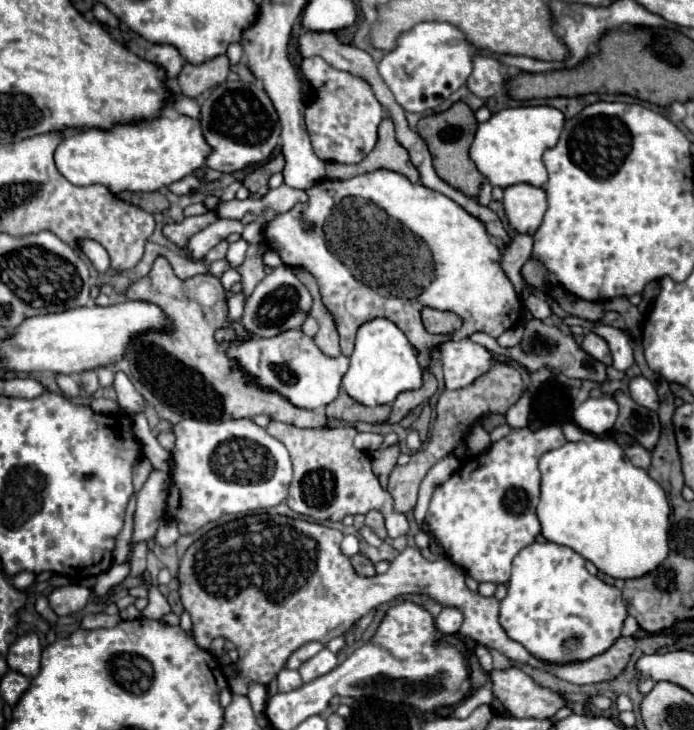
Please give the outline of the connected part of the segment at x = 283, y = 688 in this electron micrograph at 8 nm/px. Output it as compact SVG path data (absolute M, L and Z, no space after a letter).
M283 668L279 674L277 674L277 688L279 692L291 692L295 688L299 688L303 684L301 676L297 670L289 670L289 668Z

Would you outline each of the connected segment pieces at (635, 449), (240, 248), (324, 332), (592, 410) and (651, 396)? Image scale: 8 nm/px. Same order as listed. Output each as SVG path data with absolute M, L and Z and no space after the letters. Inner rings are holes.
M641 444L629 446L629 448L625 450L625 454L627 454L627 458L629 458L635 466L639 466L639 468L643 468L643 470L647 470L647 468L651 466L651 454L649 454Z
M240 238L238 241L229 245L225 258L232 268L235 268L243 263L246 257L247 248L248 243L245 242L243 238Z
M313 306L311 308L311 316L317 320L319 324L319 332L315 334L315 344L327 354L327 356L339 356L339 334L335 328L335 320L333 316L327 312L325 306Z
M611 394L601 398L587 398L573 410L575 424L591 434L605 434L617 420L617 404Z
M635 376L629 380L629 396L643 408L651 408L651 410L659 408L659 396L653 384L643 376Z

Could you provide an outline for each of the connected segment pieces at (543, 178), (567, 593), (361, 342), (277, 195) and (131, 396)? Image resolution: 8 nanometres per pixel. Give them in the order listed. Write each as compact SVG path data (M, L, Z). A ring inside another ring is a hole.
M553 106L505 108L493 114L487 122L479 124L475 140L471 144L471 160L491 186L507 188L525 182L543 188L547 182L547 170L541 156L547 148L553 148L557 144L563 122L563 114Z
M553 542L531 544L523 548L513 558L511 580L507 584L507 596L501 600L501 626L515 642L523 644L533 656L547 662L573 662L587 660L605 652L619 636L623 620L627 618L625 604L621 600L621 590L611 584L605 584L601 578L593 576L585 568L583 556L567 546Z
M375 318L363 324L357 332L351 364L343 378L343 388L359 404L365 406L391 404L399 392L421 388L423 372L425 370L417 360L417 350L411 346L407 336L391 320Z
M277 188L269 190L265 194L265 198L271 198L271 210L273 212L287 212L295 202L307 200L305 192L301 192L301 190L297 190L297 192L277 192Z
M125 372L115 374L113 386L115 386L115 392L117 392L117 402L123 410L127 410L129 414L135 414L135 412L141 412L145 408L143 396L135 390L135 386L131 384L131 380L127 378Z

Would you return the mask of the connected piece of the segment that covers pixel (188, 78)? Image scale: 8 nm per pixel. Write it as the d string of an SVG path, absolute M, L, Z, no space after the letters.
M217 56L203 64L185 64L183 72L177 78L177 84L185 96L197 98L205 90L225 82L227 74L229 74L227 56Z

